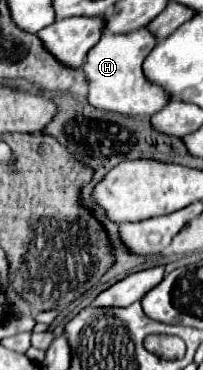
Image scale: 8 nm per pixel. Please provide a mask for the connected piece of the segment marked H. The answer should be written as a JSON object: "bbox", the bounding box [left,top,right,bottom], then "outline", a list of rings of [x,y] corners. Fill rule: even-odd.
{"bbox":[83,27,169,115],"outline":[[[143,27],[143,31],[131,31],[131,35],[101,35],[99,43],[87,53],[83,73],[87,79],[87,101],[95,109],[113,111],[121,115],[155,115],[169,101],[167,93],[151,85],[141,73],[143,59],[151,53],[157,39]]]}

